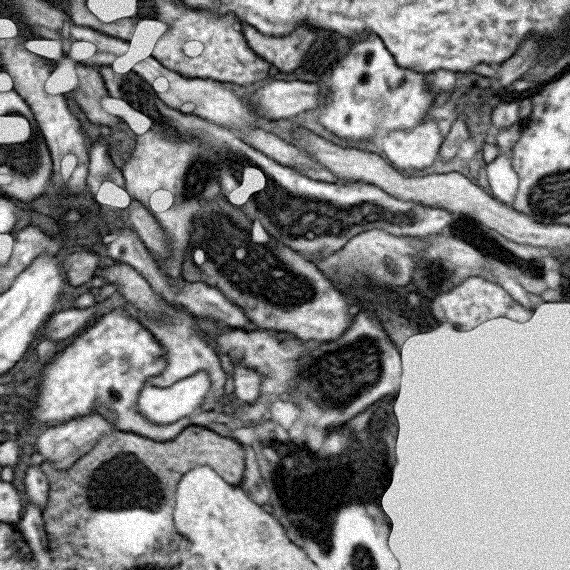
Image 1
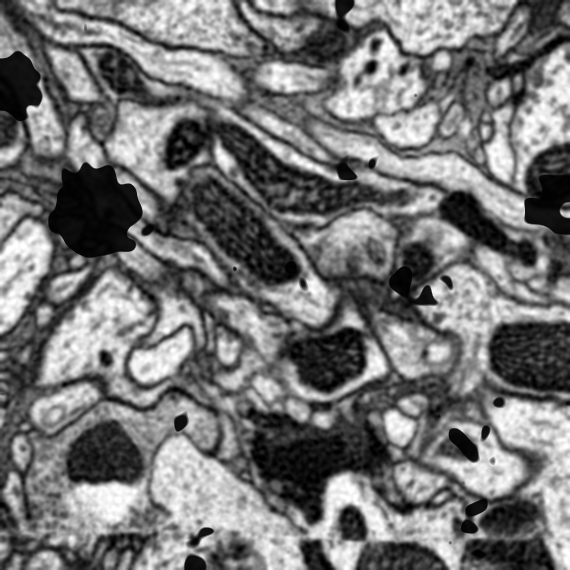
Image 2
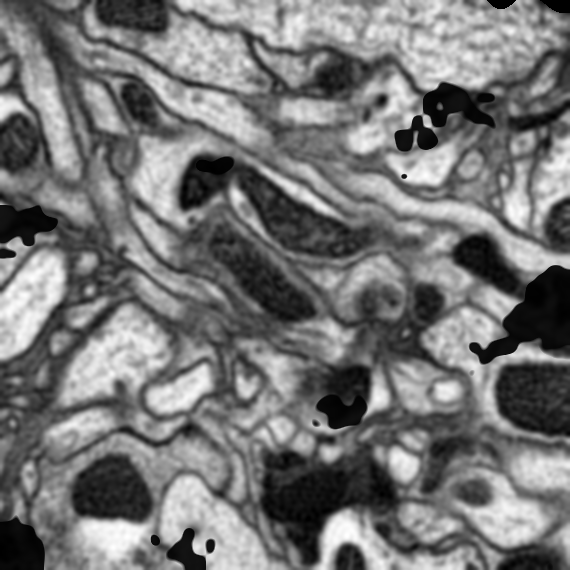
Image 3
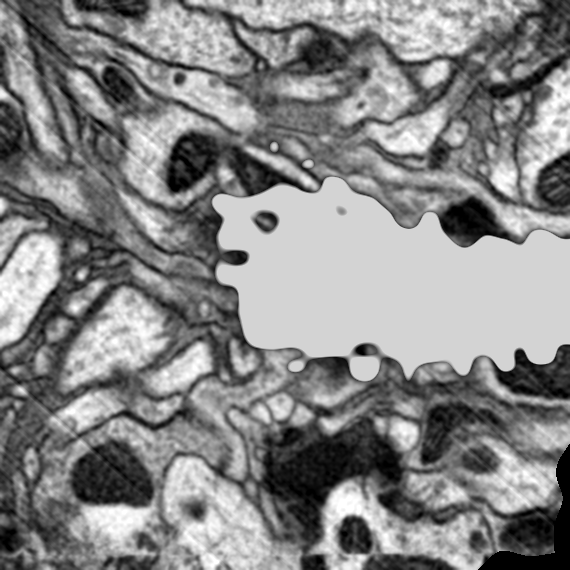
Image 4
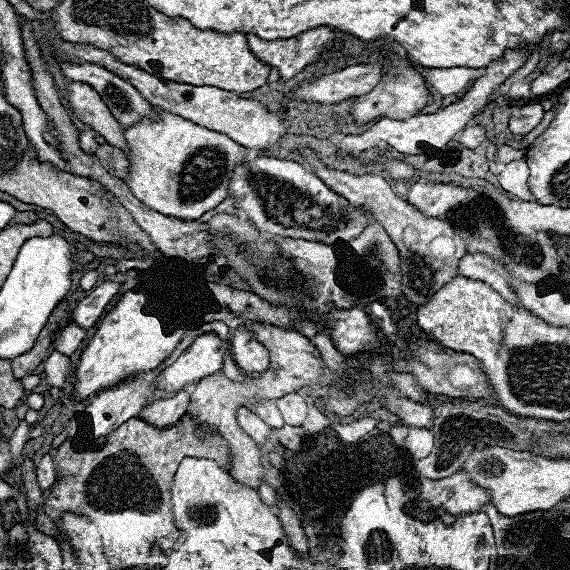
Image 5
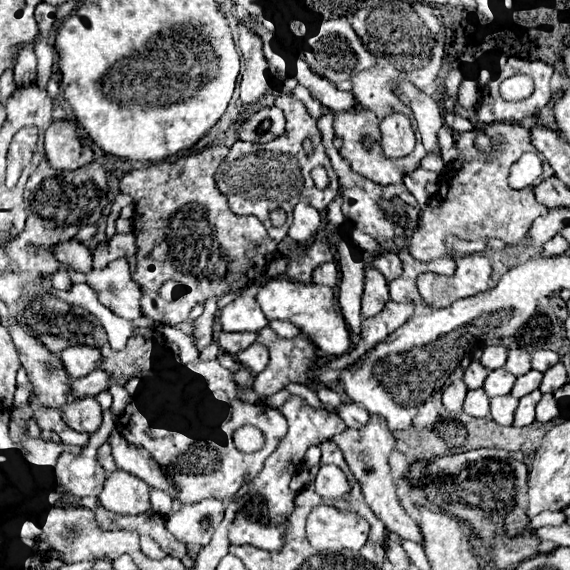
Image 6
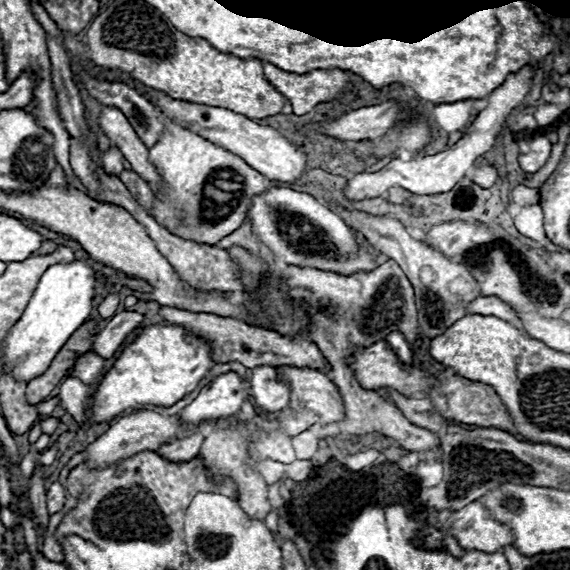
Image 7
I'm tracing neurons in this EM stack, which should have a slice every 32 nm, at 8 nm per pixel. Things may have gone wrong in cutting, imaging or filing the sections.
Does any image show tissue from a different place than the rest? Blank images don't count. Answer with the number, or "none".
6

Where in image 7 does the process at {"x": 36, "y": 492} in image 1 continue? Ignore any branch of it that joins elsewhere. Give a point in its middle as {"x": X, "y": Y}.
{"x": 56, "y": 496}

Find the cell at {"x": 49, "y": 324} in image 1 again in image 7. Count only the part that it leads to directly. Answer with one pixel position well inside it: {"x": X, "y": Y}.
{"x": 106, "y": 344}

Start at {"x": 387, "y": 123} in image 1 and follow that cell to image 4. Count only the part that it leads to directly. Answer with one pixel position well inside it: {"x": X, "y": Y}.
{"x": 377, "y": 67}

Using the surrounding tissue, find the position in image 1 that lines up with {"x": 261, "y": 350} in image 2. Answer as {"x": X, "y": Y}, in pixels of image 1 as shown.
{"x": 281, "y": 377}

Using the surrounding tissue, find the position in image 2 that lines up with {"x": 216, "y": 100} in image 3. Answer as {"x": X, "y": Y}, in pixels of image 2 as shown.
{"x": 201, "y": 62}

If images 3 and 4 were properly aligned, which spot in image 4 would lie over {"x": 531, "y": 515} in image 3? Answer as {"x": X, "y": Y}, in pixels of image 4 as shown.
{"x": 533, "y": 479}

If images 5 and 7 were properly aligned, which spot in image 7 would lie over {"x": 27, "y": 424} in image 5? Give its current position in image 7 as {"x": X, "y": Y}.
{"x": 36, "y": 450}

